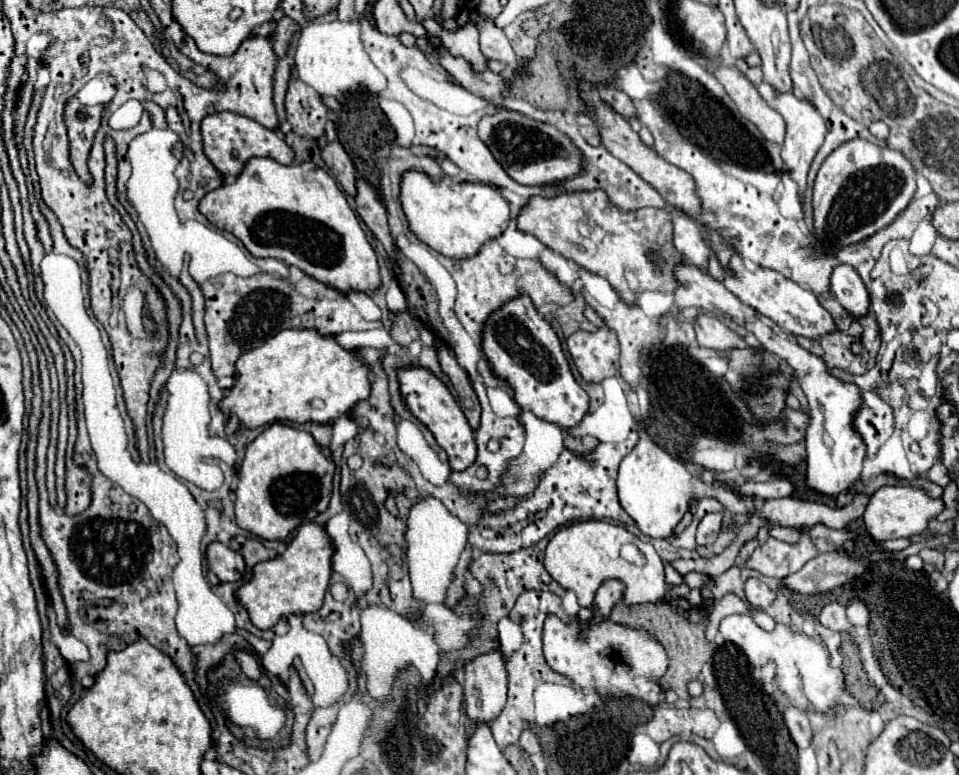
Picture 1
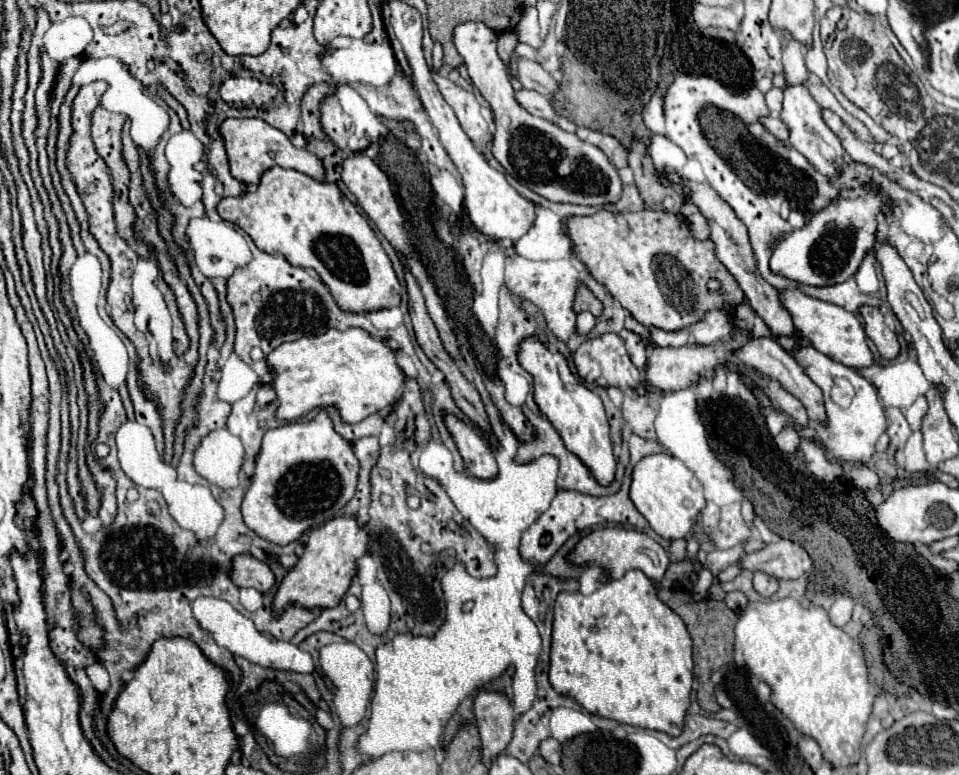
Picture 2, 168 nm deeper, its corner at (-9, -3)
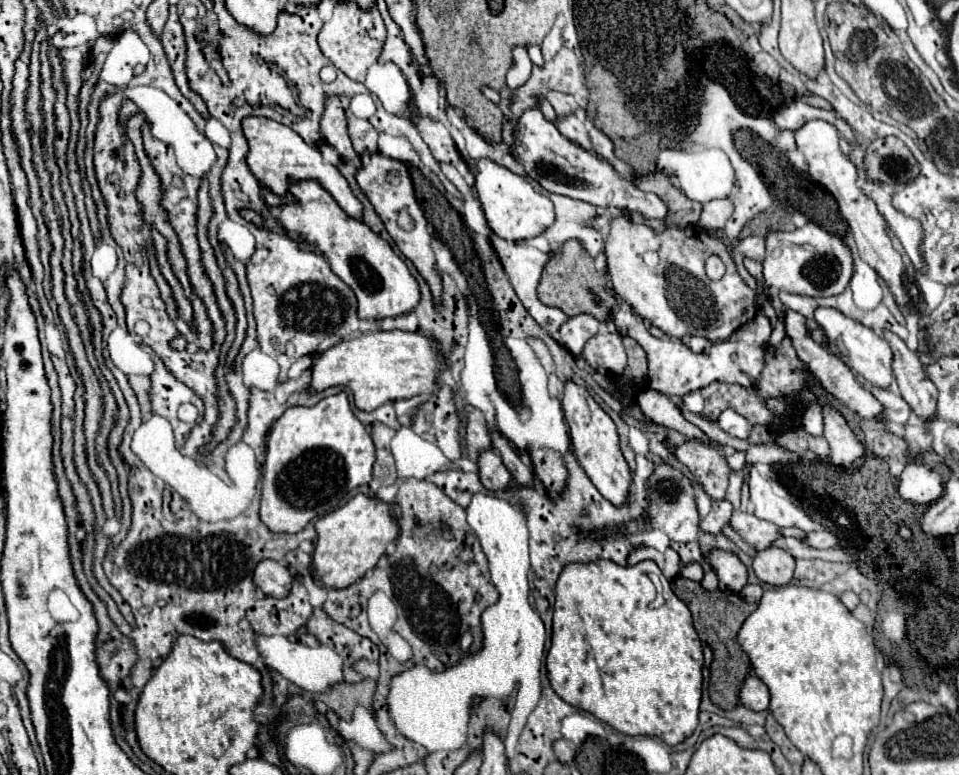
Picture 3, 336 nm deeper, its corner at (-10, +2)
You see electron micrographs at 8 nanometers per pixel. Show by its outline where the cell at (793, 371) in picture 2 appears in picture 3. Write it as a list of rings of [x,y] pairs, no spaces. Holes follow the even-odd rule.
[[[822,405],[824,437],[830,445],[830,461],[840,467],[850,467],[858,457],[864,455],[864,447],[854,437],[844,417],[830,405]]]

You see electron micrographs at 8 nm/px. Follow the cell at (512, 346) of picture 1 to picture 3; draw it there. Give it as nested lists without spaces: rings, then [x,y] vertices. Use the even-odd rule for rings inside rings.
[[[572,379],[564,383],[562,411],[564,411],[564,423],[570,427],[574,457],[578,459],[578,463],[582,463],[582,469],[586,471],[586,475],[590,475],[594,487],[614,505],[622,505],[630,487],[630,469],[620,451],[620,439],[614,421],[596,403],[596,399],[588,393],[588,389],[574,383]]]

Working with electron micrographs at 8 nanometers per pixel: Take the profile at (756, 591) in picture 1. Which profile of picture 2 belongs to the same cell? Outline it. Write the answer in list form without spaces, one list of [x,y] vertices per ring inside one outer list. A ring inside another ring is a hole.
[[[755,572],[753,586],[755,586],[755,590],[757,590],[761,596],[771,598],[771,596],[779,590],[779,580],[777,580],[775,576],[765,574],[765,572]]]

